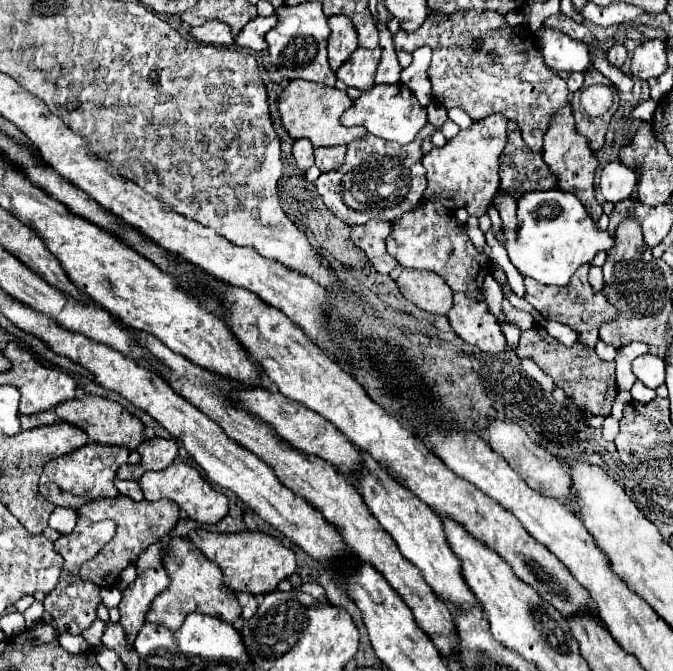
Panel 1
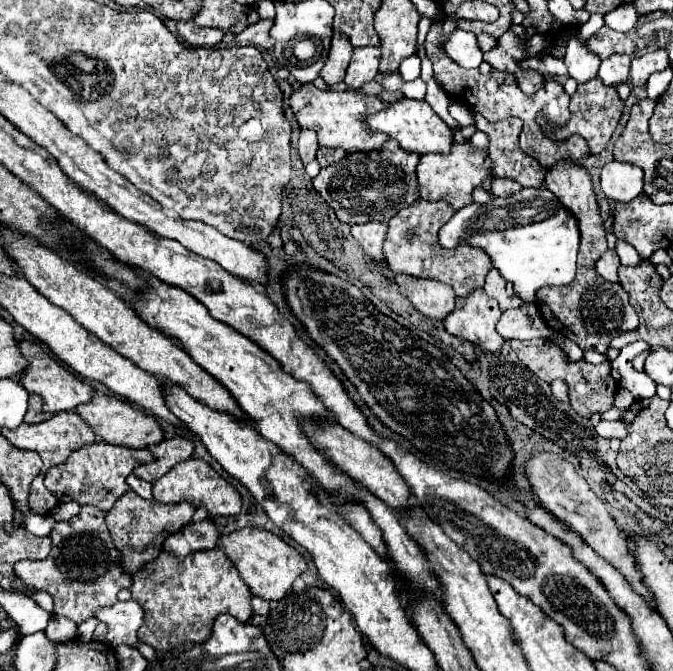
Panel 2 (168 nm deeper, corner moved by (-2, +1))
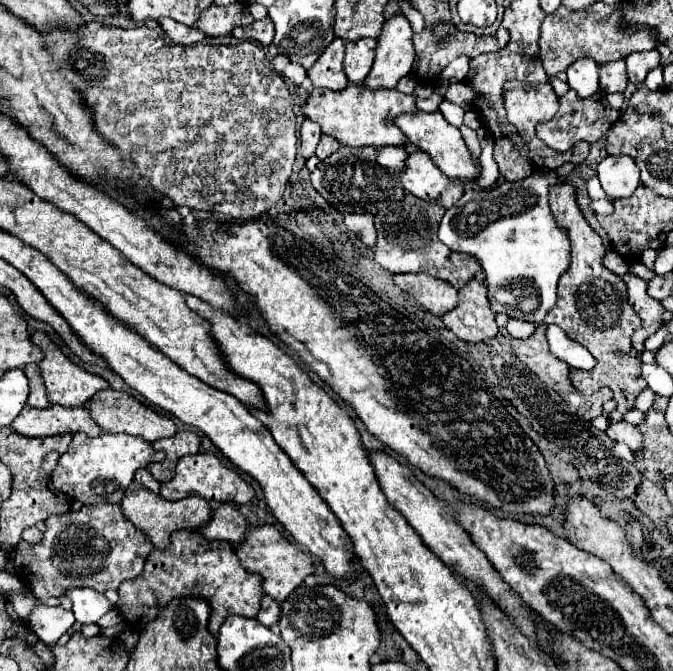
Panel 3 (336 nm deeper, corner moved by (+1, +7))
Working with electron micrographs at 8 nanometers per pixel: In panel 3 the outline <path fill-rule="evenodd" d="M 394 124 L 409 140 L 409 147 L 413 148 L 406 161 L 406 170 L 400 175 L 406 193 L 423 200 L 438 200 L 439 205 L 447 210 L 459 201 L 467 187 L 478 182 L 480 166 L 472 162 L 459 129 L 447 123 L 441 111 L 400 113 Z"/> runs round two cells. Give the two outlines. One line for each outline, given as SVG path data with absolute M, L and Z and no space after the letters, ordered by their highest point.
M418 110L412 113L400 113L398 117L395 117L394 124L409 140L409 147L420 149L430 155L433 164L437 165L447 177L462 181L466 187L471 187L472 184L478 182L481 174L480 166L472 162L472 156L469 154L459 129L447 123L441 111L431 113Z
M420 149L410 151L400 181L406 193L423 200L438 200L446 210L453 207L467 190L462 181L447 177L433 164L430 155Z

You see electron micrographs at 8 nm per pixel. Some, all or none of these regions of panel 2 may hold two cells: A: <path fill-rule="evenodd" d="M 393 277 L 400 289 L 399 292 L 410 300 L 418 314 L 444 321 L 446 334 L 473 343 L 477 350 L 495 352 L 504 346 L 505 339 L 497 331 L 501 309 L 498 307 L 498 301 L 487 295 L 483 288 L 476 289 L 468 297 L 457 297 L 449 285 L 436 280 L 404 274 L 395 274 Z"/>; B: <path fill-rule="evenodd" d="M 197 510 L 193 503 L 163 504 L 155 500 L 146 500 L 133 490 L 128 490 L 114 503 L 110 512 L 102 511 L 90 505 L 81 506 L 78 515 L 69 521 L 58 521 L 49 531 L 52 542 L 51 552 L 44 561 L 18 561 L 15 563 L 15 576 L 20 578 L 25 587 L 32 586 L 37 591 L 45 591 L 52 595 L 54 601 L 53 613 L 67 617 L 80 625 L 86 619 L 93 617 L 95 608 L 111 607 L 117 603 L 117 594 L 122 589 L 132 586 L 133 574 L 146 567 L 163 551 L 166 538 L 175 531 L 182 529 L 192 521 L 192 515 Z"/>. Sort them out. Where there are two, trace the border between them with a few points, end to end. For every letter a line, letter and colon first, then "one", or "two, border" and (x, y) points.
A: two, border (457, 297), (454, 300), (453, 309), (444, 320)
B: two, border (106, 512), (104, 515), (105, 523), (113, 544), (119, 552), (120, 564), (132, 574)

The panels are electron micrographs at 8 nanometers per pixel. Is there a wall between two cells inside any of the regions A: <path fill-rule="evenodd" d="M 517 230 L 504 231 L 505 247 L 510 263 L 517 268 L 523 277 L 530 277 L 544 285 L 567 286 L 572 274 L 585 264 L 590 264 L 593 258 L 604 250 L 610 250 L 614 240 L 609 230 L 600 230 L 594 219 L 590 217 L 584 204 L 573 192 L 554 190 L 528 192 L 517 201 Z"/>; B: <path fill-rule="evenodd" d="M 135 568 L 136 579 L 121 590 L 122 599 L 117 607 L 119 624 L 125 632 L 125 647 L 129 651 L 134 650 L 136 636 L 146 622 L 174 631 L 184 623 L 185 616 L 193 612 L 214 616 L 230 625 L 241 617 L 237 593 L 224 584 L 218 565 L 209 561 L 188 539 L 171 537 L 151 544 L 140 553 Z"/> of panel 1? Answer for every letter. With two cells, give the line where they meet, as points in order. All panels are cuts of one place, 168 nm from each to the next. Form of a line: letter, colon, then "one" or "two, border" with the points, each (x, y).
A: one
B: two, border (167, 538), (160, 552), (169, 584), (149, 604), (146, 621)

